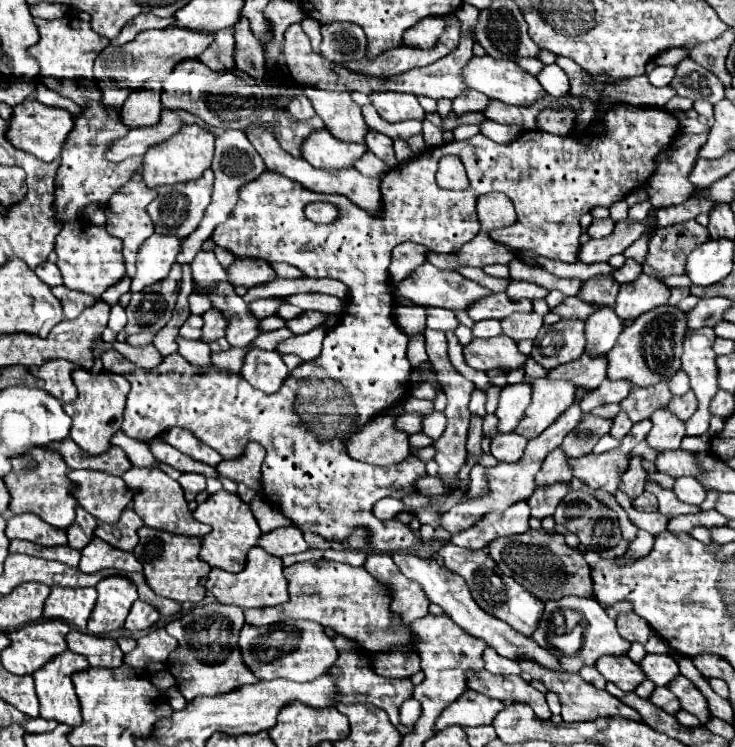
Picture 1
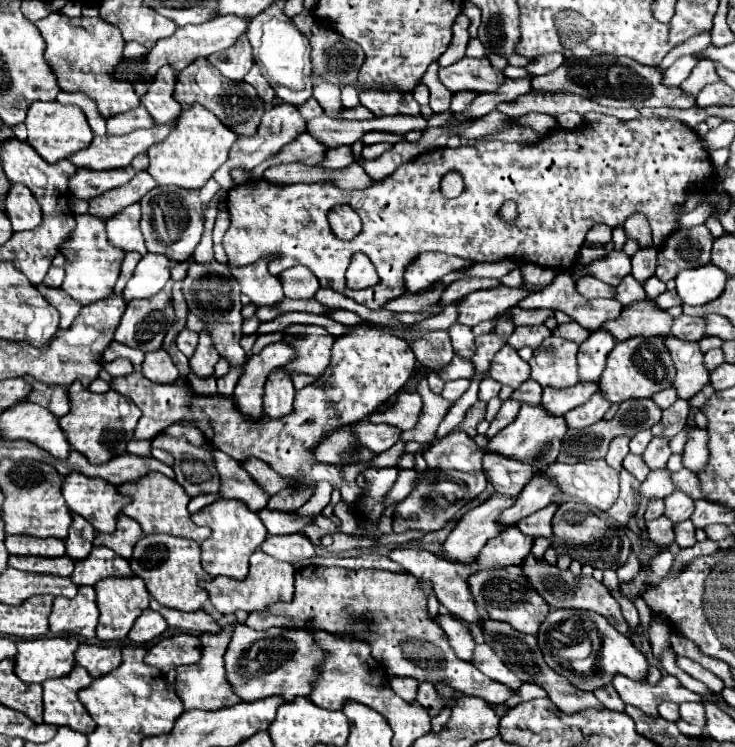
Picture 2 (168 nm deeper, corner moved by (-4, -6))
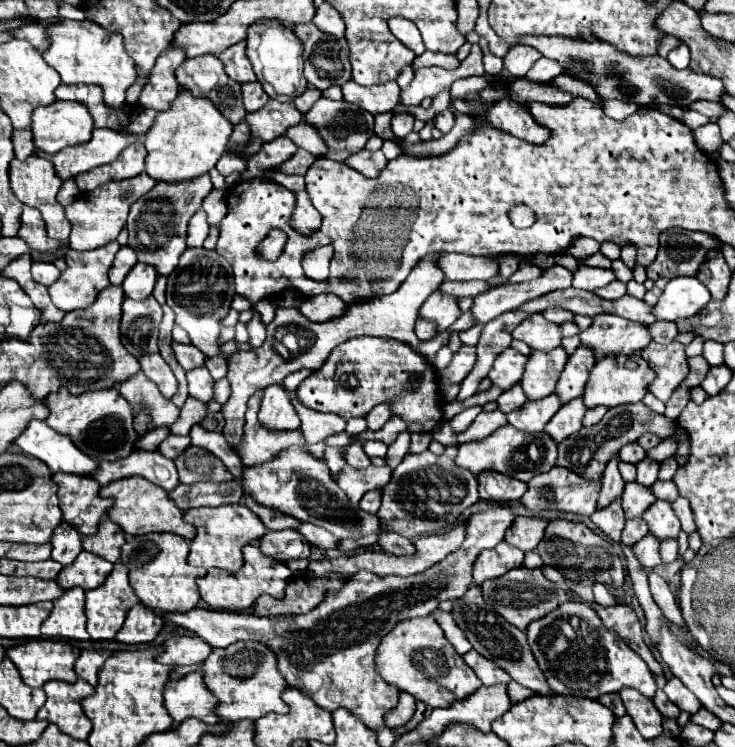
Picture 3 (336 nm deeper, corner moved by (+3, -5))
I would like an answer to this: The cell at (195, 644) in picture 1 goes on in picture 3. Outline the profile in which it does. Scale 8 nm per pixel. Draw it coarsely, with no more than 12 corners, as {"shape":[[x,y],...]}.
{"shape":[[201,672],[165,686],[165,708],[179,726],[187,718],[217,724],[217,698]]}

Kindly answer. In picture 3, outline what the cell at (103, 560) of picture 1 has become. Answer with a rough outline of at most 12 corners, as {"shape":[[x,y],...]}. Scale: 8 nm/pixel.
{"shape":[[81,552],[55,582],[63,590],[93,590],[113,564]]}

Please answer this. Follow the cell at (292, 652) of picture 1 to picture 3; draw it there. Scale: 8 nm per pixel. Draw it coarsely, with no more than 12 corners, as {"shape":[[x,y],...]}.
{"shape":[[261,642],[213,648],[205,686],[219,722],[289,712]]}

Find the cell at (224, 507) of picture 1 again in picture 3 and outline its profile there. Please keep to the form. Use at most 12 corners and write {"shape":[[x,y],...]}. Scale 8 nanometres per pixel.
{"shape":[[245,504],[185,510],[189,564],[237,572],[265,526]]}

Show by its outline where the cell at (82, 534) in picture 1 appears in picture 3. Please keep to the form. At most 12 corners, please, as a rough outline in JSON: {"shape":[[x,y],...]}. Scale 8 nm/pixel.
{"shape":[[67,522],[55,528],[51,558],[69,566],[81,548],[81,534]]}

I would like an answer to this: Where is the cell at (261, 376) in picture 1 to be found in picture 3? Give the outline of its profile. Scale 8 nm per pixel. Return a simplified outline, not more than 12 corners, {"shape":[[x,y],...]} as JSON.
{"shape":[[281,384],[265,388],[259,422],[299,430],[301,420]]}

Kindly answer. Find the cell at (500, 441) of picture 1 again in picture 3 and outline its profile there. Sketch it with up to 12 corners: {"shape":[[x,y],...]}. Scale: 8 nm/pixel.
{"shape":[[497,472],[479,474],[479,500],[515,502],[527,484]]}

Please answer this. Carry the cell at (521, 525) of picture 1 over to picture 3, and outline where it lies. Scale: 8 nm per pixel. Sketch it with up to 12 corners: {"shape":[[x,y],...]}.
{"shape":[[501,542],[483,550],[473,584],[523,566],[523,552]]}

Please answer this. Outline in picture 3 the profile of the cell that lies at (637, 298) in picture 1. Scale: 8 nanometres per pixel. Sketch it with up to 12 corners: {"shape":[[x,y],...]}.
{"shape":[[601,314],[579,334],[595,358],[631,356],[647,326]]}

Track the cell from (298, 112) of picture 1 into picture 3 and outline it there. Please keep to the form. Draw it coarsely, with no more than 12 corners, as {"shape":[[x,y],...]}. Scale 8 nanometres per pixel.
{"shape":[[305,90],[295,102],[301,114],[309,112],[319,98],[321,90]]}

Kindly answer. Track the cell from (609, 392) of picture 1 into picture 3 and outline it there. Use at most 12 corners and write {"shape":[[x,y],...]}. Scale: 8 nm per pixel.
{"shape":[[581,398],[563,404],[545,426],[555,442],[581,430]]}

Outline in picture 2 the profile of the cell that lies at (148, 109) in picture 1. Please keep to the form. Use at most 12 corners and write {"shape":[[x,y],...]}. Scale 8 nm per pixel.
{"shape":[[162,67],[140,103],[156,125],[182,113],[172,99],[176,71]]}

